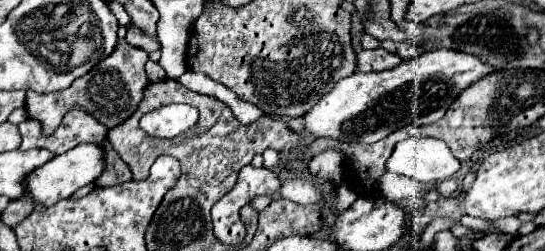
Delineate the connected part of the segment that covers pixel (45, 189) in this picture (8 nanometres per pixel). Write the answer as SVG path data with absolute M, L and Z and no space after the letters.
M83 143L63 155L53 157L49 163L37 167L37 171L33 171L33 175L25 177L25 195L31 195L35 205L43 205L43 207L51 207L61 199L71 197L79 187L93 183L97 179L97 175L103 173L105 169L105 159L103 159L105 151L93 143Z

